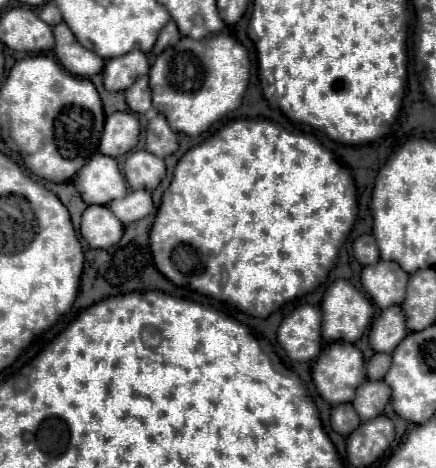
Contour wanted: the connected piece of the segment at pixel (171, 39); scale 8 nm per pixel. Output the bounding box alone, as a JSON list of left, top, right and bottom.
[154,21,180,55]

